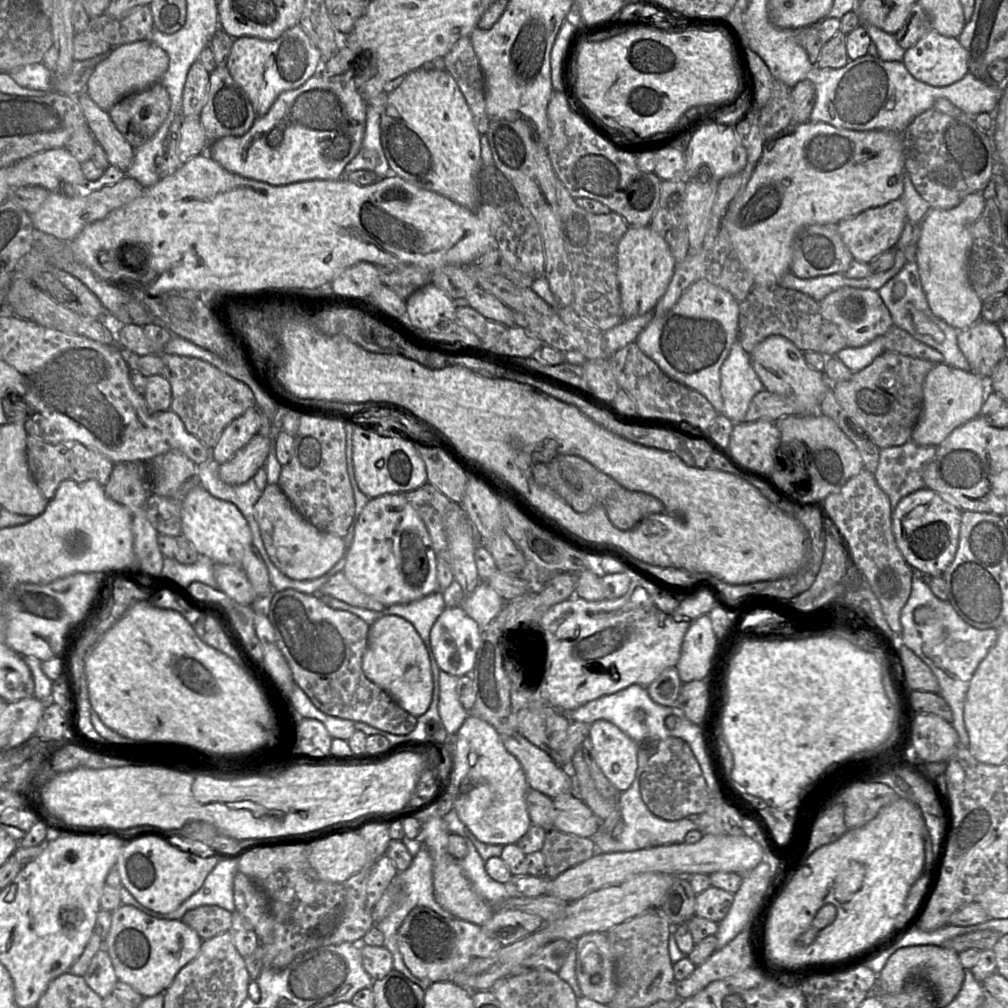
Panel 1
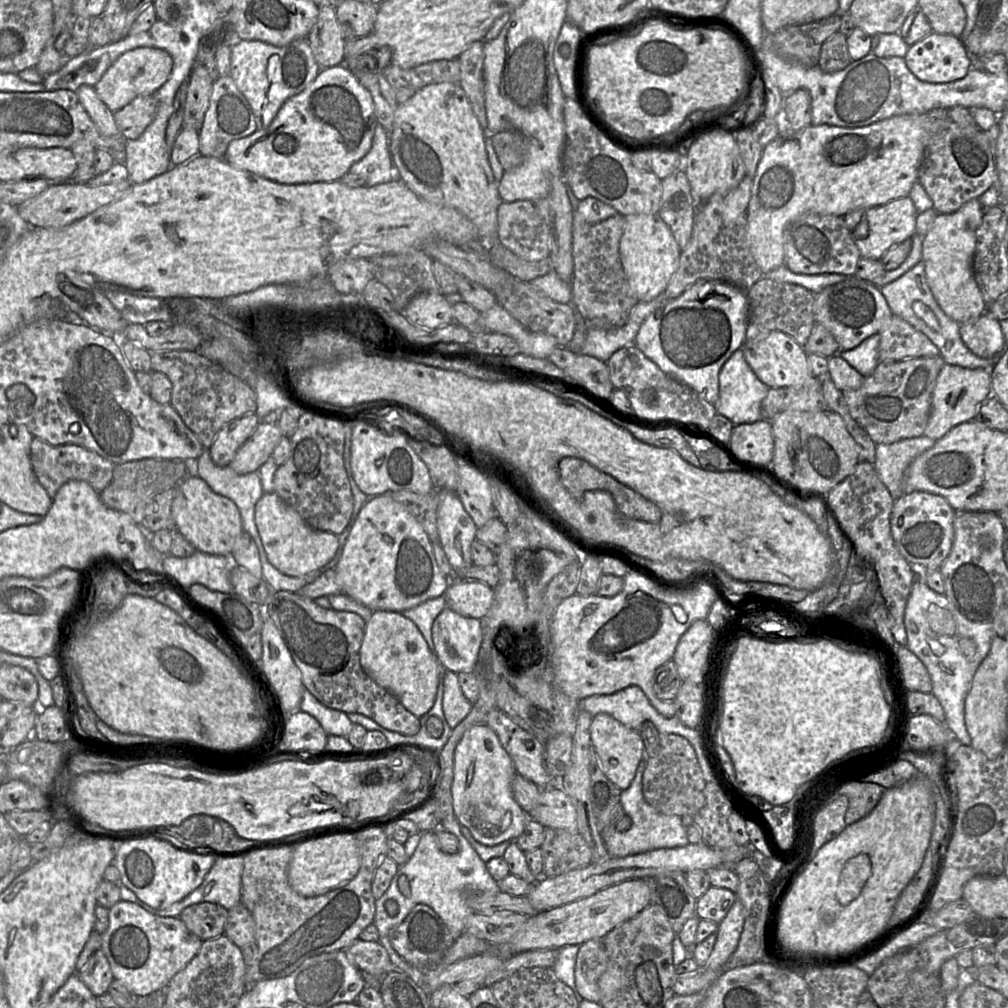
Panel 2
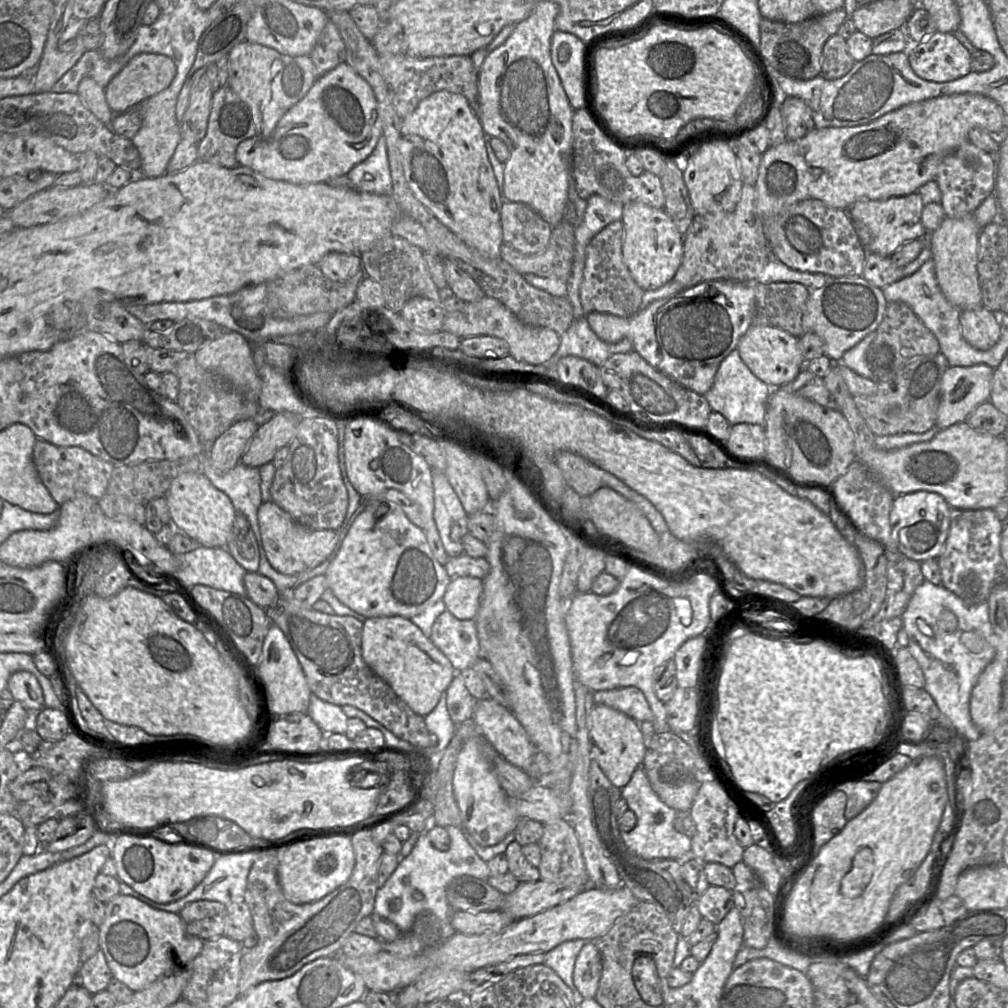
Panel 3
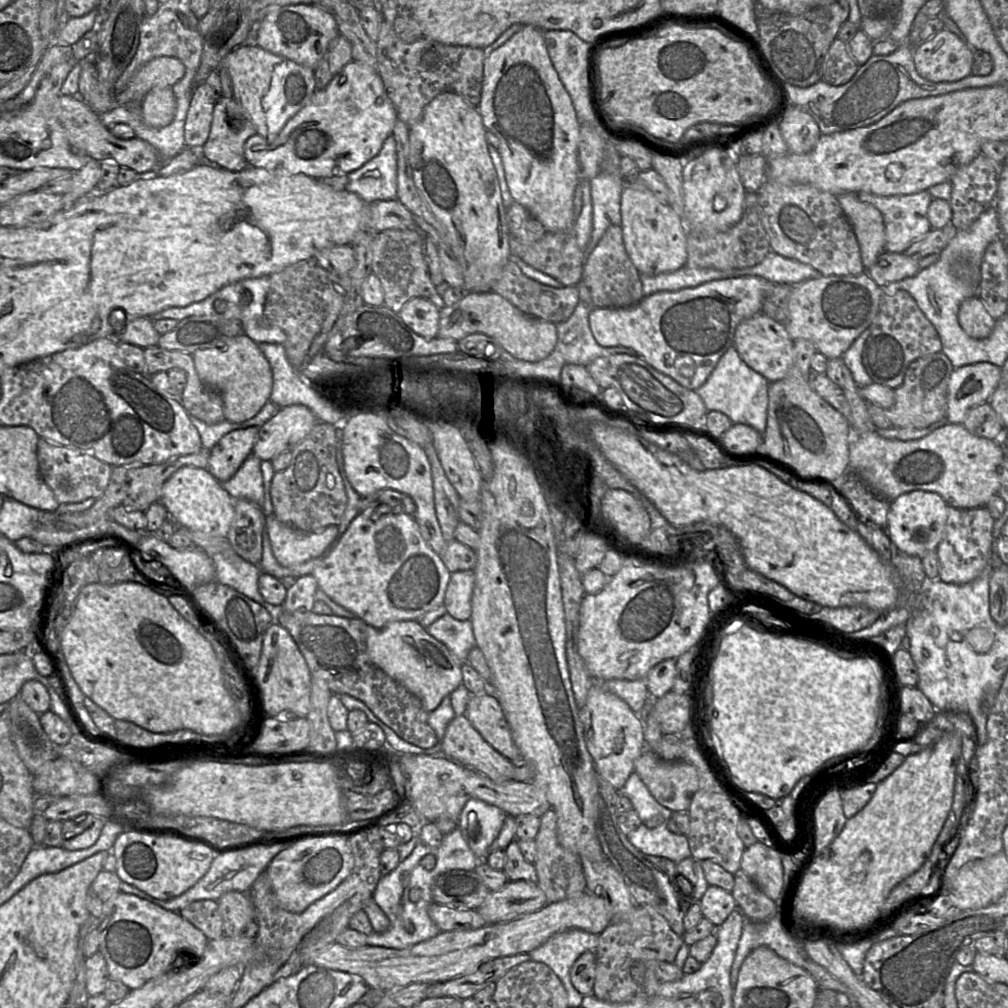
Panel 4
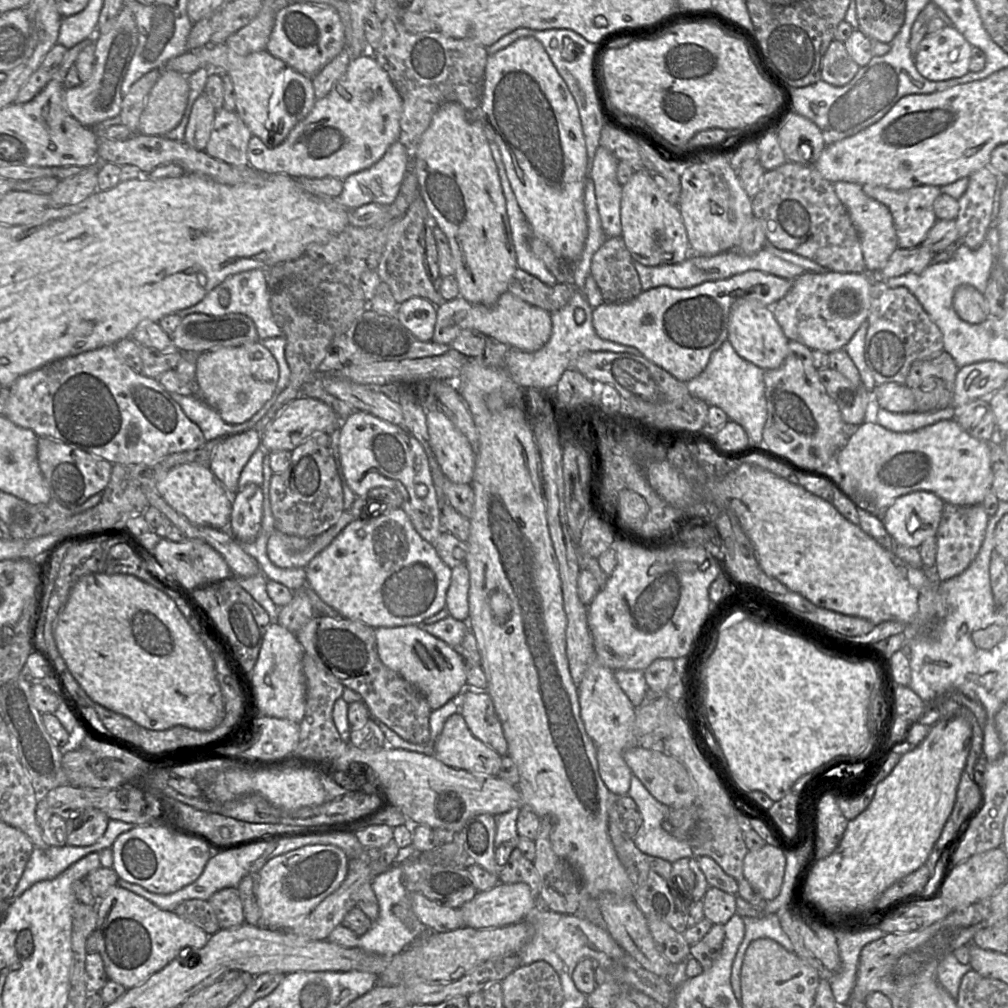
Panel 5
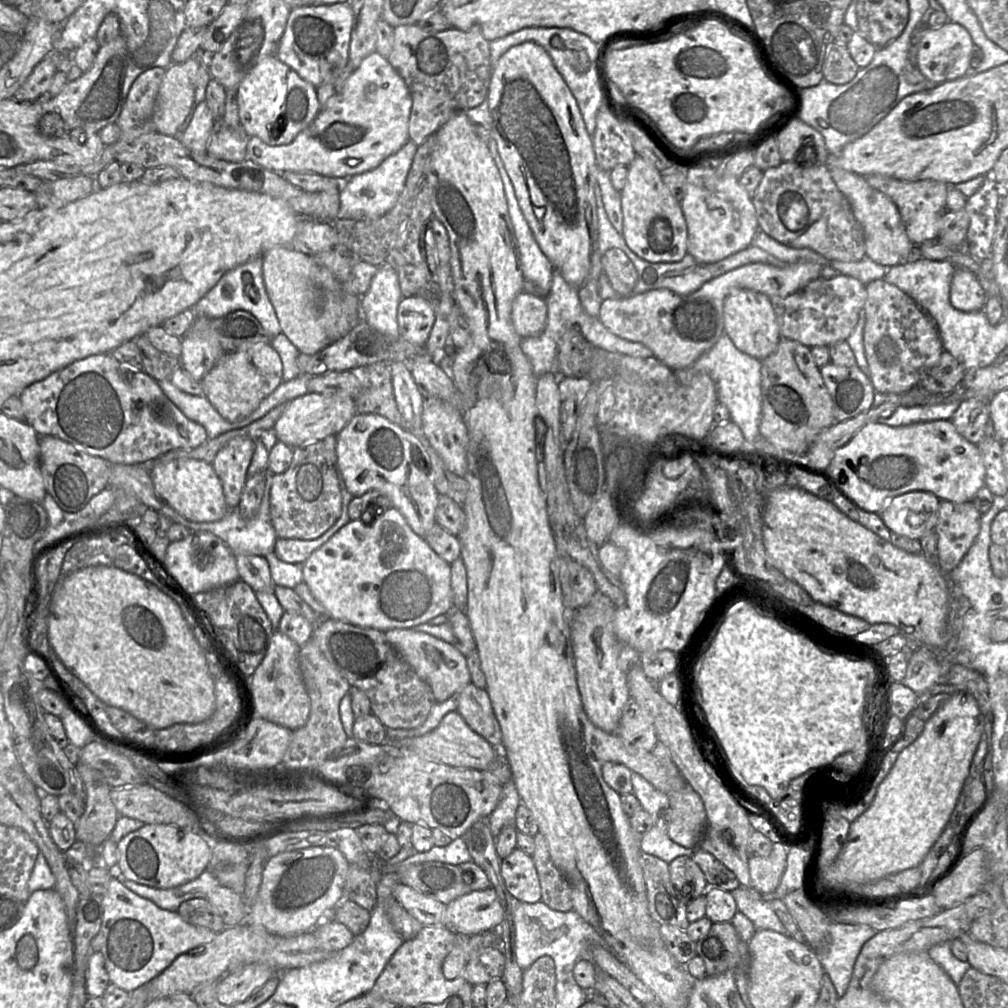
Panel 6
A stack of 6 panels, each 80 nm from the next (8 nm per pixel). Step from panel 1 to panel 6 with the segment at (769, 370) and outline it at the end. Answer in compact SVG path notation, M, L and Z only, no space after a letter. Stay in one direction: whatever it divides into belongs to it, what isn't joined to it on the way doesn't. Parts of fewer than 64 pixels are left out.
M735 289L724 300L723 315L725 333L741 352L762 361L776 349L781 335L772 301L765 294Z

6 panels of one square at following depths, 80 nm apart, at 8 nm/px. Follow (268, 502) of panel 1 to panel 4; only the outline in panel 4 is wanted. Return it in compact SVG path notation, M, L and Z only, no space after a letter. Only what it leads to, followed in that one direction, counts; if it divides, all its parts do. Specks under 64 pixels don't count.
M274 514L265 518L273 555L283 567L304 563L321 556L338 534L338 526L302 532L280 522Z

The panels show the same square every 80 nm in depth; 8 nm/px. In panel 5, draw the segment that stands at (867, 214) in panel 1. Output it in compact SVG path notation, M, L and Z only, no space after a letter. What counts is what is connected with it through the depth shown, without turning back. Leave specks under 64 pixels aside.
M863 185L862 188L867 196L884 204L890 210L898 248L910 249L921 245L927 233L937 222L933 204L936 198L942 194L938 186L922 185L905 190L891 190L875 185Z

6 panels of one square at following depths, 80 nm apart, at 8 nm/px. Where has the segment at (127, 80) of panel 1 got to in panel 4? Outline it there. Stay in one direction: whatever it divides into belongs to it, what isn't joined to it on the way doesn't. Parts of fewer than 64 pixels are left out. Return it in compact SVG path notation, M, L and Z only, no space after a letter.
M175 57L154 58L130 79L123 91L115 93L116 105L140 105L151 89L172 87L183 78L185 71L184 64Z

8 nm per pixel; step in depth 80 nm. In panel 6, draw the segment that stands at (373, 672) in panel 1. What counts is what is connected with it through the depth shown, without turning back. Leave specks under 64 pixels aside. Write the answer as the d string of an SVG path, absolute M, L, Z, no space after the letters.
M395 628L384 632L388 642L432 689L436 702L456 696L471 681L466 657L454 647L432 635L412 628Z

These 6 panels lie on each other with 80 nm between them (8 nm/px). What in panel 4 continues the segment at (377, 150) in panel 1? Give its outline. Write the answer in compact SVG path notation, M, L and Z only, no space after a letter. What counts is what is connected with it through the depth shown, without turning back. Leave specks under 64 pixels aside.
M389 136L375 157L347 176L346 190L357 194L365 203L395 200L397 197L395 139Z

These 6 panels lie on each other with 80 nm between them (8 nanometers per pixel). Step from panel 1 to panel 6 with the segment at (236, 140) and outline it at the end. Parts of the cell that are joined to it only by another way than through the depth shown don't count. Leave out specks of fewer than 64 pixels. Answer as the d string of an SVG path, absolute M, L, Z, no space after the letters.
M374 52L363 59L347 78L341 93L327 101L326 107L292 143L269 146L258 137L250 137L246 159L276 173L314 172L352 178L377 168L410 141L411 108L412 97L405 81L387 58Z

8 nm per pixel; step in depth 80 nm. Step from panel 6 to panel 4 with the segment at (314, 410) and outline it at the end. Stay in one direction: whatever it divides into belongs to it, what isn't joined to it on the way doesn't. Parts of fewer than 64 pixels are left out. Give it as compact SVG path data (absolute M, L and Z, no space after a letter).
M295 404L279 408L259 428L252 455L261 461L271 461L285 451L292 451L318 422L304 405Z

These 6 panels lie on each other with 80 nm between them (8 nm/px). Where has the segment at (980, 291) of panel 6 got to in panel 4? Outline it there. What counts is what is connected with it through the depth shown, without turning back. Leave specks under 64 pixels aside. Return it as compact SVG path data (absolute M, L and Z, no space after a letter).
M979 296L965 299L958 311L958 322L964 332L974 339L985 339L992 333L996 320L990 315Z

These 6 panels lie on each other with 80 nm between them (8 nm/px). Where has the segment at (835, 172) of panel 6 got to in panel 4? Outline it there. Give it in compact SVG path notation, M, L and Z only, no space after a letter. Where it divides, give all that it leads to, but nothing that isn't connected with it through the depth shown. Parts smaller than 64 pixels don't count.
M842 193L837 199L856 235L866 272L885 252L883 216L871 204L860 201L855 193Z

